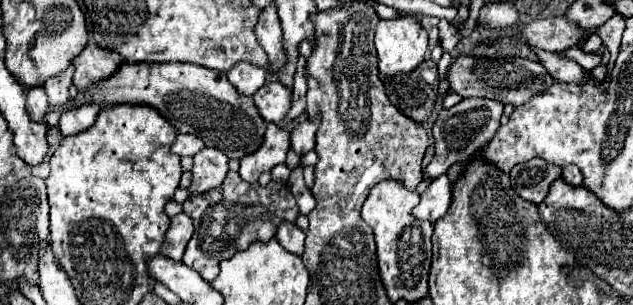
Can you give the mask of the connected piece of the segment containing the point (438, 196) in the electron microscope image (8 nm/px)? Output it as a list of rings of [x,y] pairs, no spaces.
[[[446,174],[438,176],[422,194],[420,204],[412,210],[414,216],[430,222],[436,222],[438,218],[442,218],[450,208],[450,200],[452,200],[450,188],[452,188],[452,182],[448,180],[448,176]]]

